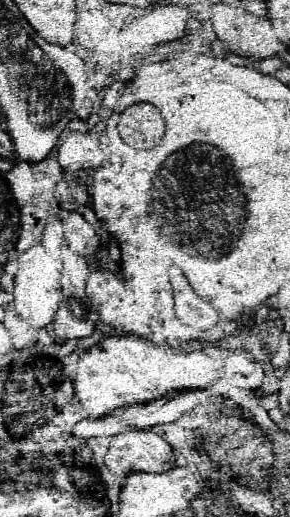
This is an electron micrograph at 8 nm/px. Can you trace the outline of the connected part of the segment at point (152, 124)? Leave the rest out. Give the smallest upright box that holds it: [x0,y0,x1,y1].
[118,102,164,148]

